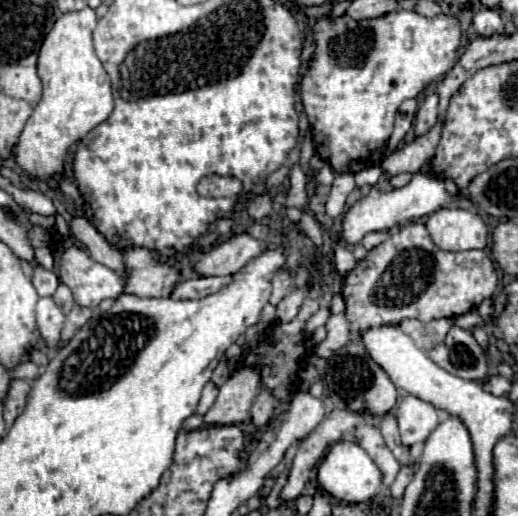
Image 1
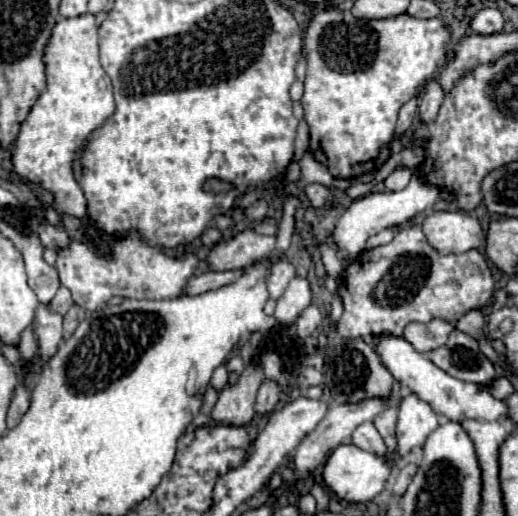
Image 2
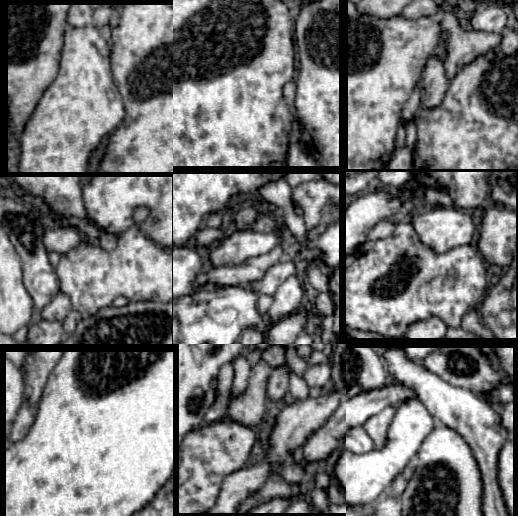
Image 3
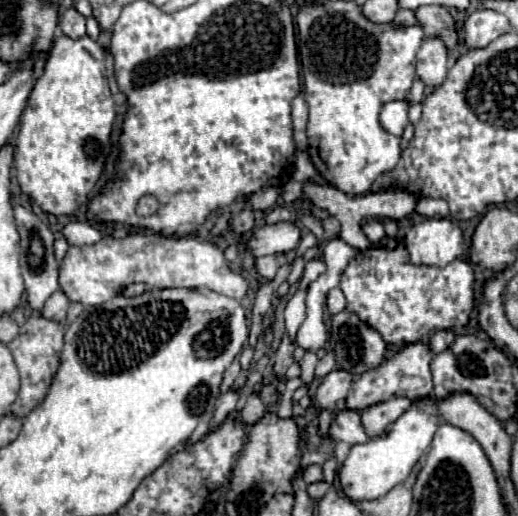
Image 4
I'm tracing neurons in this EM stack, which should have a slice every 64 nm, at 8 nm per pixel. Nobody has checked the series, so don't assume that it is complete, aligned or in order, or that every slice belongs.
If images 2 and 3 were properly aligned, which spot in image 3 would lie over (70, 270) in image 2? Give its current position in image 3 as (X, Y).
(69, 274)

